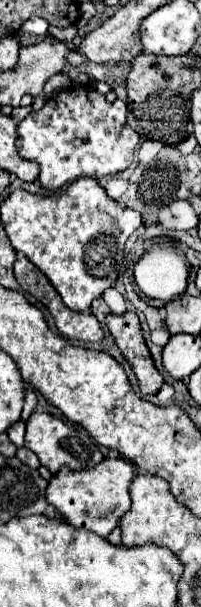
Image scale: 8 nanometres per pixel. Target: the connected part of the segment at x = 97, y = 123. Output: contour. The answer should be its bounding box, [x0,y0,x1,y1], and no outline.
[18,86,158,192]

